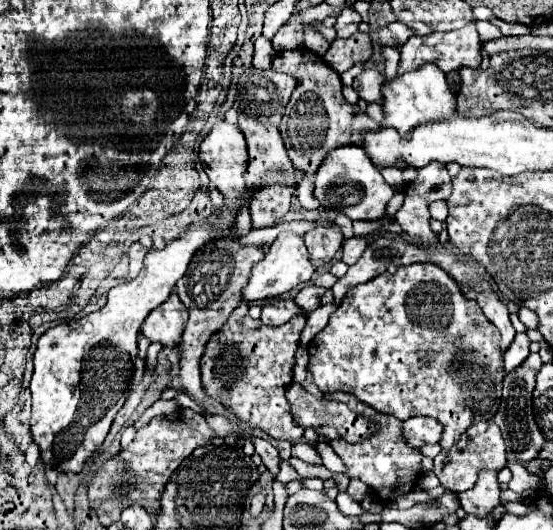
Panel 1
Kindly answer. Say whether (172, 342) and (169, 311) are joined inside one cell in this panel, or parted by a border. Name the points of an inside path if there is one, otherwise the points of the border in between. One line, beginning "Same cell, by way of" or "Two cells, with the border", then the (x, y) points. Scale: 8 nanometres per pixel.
Same cell, by way of (173, 327)

